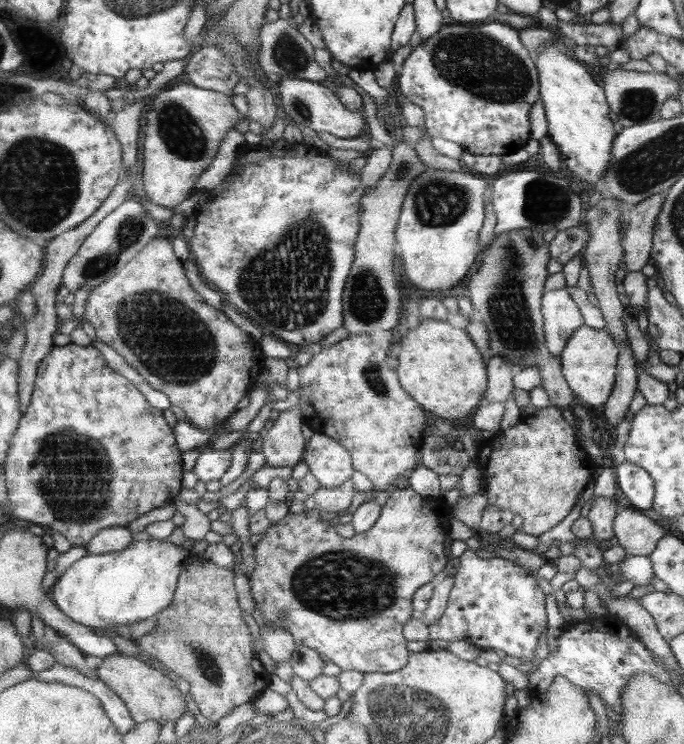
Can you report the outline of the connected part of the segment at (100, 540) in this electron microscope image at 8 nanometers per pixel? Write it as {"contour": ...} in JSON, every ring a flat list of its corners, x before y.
{"contour":[[124,526,103,528,94,539,84,545,88,555,109,554,120,552,130,547,134,541,133,532]]}

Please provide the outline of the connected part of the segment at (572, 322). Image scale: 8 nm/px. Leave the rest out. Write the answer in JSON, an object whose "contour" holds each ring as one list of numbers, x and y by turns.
{"contour":[[566,288,543,294,541,313,546,347,550,355,561,357,571,334,584,325,582,313]]}

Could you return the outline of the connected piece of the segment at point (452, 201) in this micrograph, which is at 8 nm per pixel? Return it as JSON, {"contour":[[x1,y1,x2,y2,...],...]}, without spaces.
{"contour":[[426,167,406,193,395,230,397,249,404,263,408,278,426,290,444,290,456,286,468,277,470,266,476,263,476,255,483,250,478,235,484,224,484,197,490,187,487,177,466,170,440,170]]}

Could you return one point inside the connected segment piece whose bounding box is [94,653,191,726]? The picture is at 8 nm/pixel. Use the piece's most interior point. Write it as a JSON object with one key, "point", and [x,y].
{"point":[150,694]}

